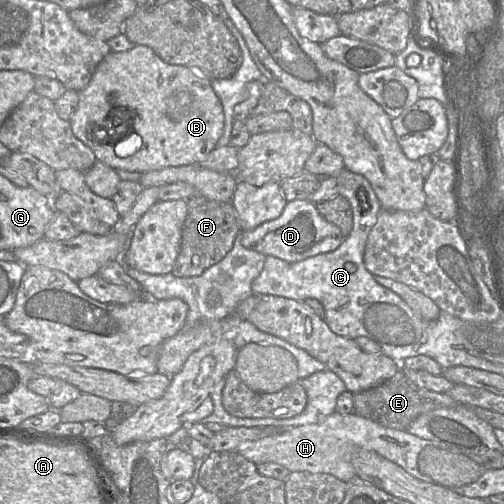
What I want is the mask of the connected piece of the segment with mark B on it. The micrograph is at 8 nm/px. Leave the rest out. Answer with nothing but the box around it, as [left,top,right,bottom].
[69,45,224,174]

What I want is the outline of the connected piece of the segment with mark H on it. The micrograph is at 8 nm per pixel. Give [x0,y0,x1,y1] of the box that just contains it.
[237,411,442,483]

